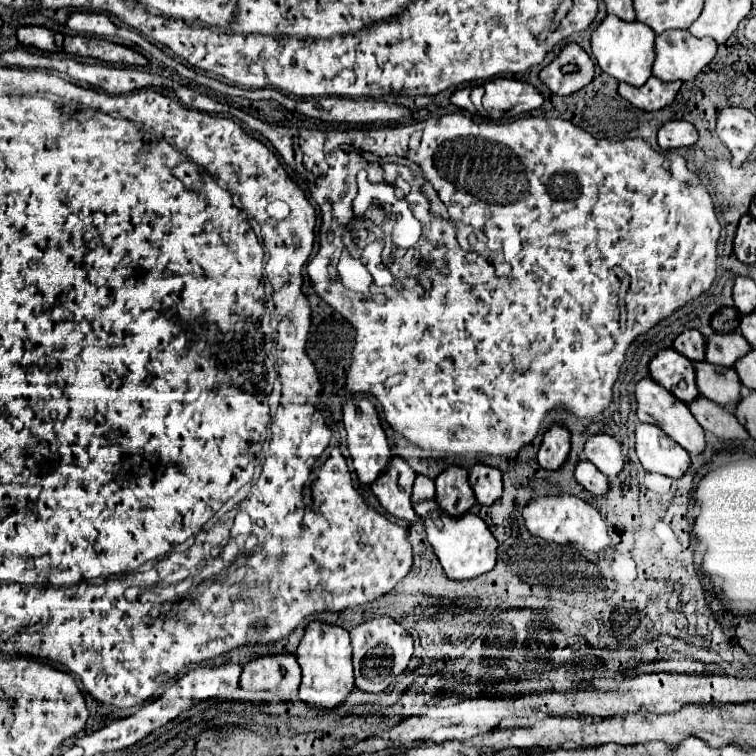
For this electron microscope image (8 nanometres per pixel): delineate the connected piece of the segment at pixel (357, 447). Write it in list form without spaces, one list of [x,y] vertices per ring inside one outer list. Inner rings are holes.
[[[364,397],[348,399],[348,403],[344,405],[344,427],[348,433],[348,449],[350,449],[350,457],[352,457],[356,475],[362,485],[372,485],[374,479],[388,467],[388,463],[392,459],[392,451],[390,451],[386,435],[380,427],[380,419],[378,419],[374,405]]]

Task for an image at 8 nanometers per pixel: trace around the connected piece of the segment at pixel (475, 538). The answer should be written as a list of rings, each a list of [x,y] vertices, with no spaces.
[[[440,513],[442,529],[436,527],[432,517],[422,517],[422,519],[424,519],[424,525],[426,525],[428,541],[432,543],[434,553],[436,553],[436,557],[438,557],[438,561],[440,561],[448,579],[468,581],[468,579],[474,579],[474,577],[494,569],[498,543],[494,539],[494,535],[490,533],[490,529],[486,527],[486,523],[478,515],[468,513],[468,515],[462,515],[458,519],[452,519],[448,515]]]

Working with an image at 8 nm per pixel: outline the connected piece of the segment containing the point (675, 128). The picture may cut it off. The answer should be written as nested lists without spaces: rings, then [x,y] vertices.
[[[668,121],[658,131],[658,145],[662,149],[690,147],[698,141],[698,131],[688,121]]]

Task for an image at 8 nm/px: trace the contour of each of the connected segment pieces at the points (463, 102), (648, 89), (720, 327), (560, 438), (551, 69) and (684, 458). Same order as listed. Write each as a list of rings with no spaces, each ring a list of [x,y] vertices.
[[[464,87],[464,89],[454,91],[452,97],[450,97],[450,101],[452,101],[456,107],[460,107],[460,109],[472,113],[472,115],[476,115],[476,109],[474,109],[474,105],[472,105],[472,101],[470,101],[470,87]]]
[[[650,77],[642,87],[632,87],[628,83],[620,83],[618,93],[642,111],[658,111],[674,101],[680,85],[682,85],[682,81],[664,83],[656,77]]]
[[[724,307],[712,317],[712,329],[720,333],[734,333],[740,323],[740,313],[734,307]]]
[[[554,425],[546,435],[538,451],[538,465],[546,471],[562,467],[570,451],[570,433],[562,425]]]
[[[568,43],[560,55],[540,71],[540,79],[552,93],[570,95],[594,79],[594,63],[580,45]]]
[[[640,423],[636,427],[636,455],[646,471],[672,479],[682,477],[690,467],[688,451],[682,451],[660,427],[650,423]]]

